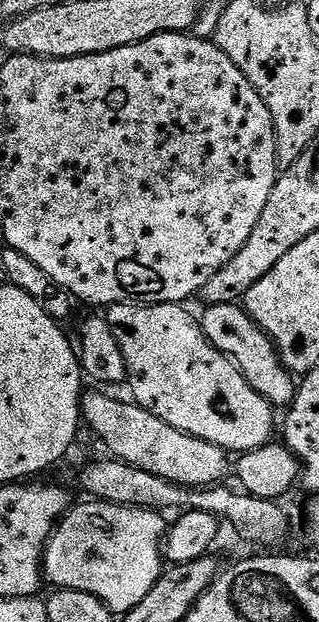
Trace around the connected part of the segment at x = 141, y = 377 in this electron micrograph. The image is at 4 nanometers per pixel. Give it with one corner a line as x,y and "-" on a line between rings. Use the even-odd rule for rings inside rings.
128,303
110,306
105,316
109,327
113,327
113,335
117,335
117,343
121,343
121,355
125,355
126,384
131,385
130,396
134,404
157,415
157,419
165,419
169,427
177,427
177,431
205,439
235,455
247,453
272,440
271,432
277,429
276,410
262,395
253,391
253,387
249,387
245,375
241,375
239,368
224,353
213,348
203,334
203,326
196,314
194,317
187,307
182,304

